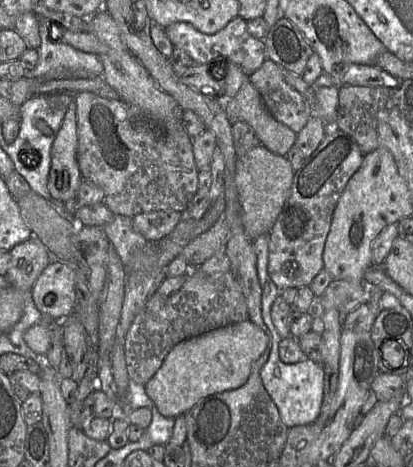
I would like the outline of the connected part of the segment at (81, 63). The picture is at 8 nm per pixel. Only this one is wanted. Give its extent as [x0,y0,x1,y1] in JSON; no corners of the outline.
[25,16,103,78]

